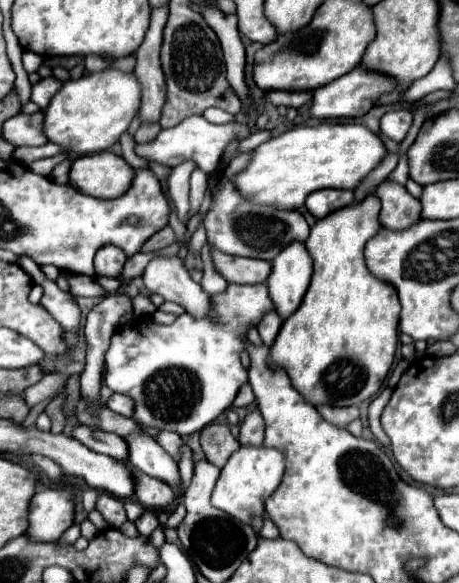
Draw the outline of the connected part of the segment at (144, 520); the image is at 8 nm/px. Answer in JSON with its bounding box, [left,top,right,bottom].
[136,509,160,537]

